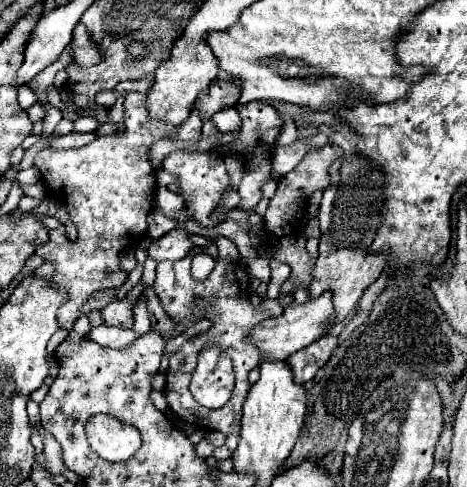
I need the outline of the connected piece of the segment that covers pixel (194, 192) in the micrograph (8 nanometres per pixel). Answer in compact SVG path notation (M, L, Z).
M217 150L211 152L197 152L197 154L189 154L189 152L171 152L165 160L163 160L163 168L177 176L177 186L181 190L181 196L185 200L187 210L193 212L193 220L201 226L201 228L215 228L215 222L211 220L211 214L217 206L217 202L221 200L223 190L229 186L229 176L225 170L225 162L223 162L223 154Z

